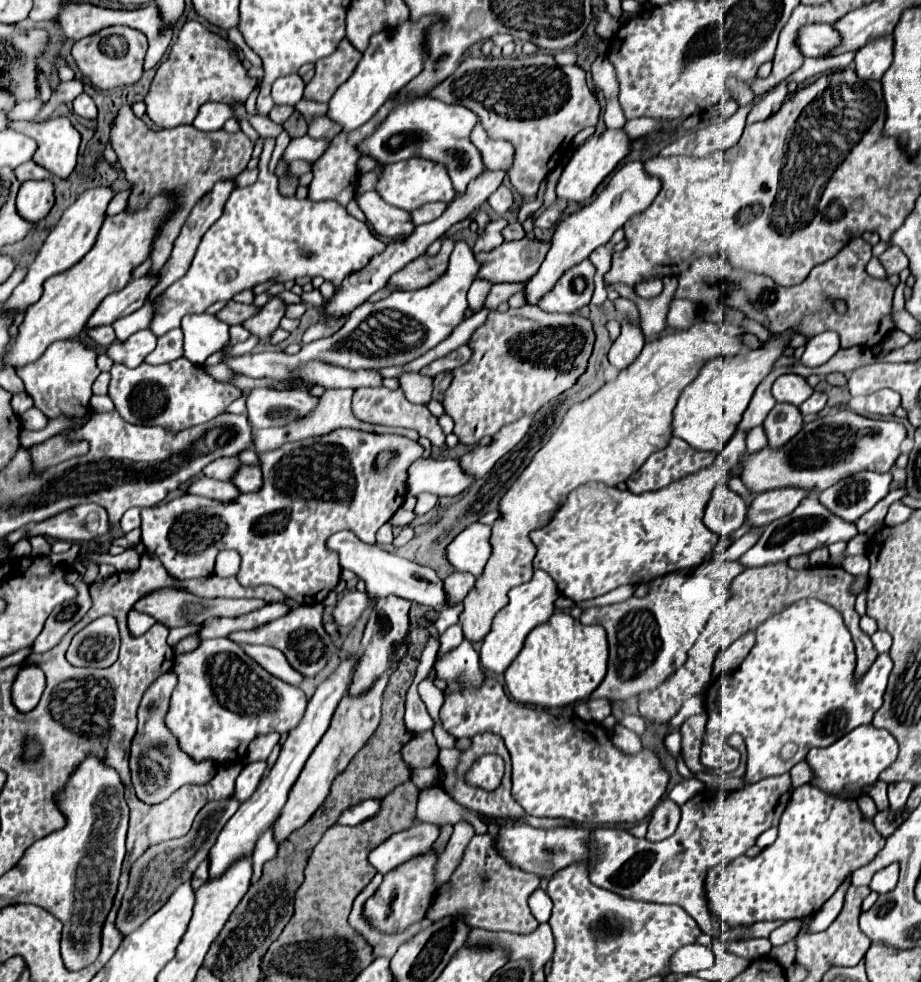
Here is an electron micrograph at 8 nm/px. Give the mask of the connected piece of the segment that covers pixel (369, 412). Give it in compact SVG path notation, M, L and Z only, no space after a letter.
M358 388L352 398L352 410L356 418L372 424L384 424L384 426L404 426L418 430L420 436L430 438L432 446L445 446L446 435L442 431L438 418L430 414L426 406L418 406L408 402L406 394L402 390L390 390L390 388Z

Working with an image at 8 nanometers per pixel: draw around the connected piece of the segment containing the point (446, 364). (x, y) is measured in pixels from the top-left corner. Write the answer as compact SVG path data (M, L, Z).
M463 345L450 354L434 360L432 364L424 366L424 368L420 370L420 374L422 374L422 376L434 376L434 374L440 372L440 370L453 370L468 362L471 356L472 350L467 345Z

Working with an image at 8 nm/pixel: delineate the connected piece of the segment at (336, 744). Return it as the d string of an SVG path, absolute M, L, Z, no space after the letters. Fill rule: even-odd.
M390 672L384 674L380 680L376 680L374 686L366 694L356 696L356 698L344 696L340 700L326 734L322 736L322 740L318 742L318 746L314 748L314 752L306 760L298 780L294 782L294 786L288 794L284 808L278 814L278 820L274 824L274 842L276 844L284 842L284 838L288 838L288 834L298 830L300 826L304 826L304 822L308 822L312 818L312 814L318 810L318 806L324 802L324 798L328 798L328 790L330 790L334 778L346 770L352 756L356 756L358 750L364 748L364 742L368 742L368 738L376 732L376 728L380 724L382 692L386 688L388 676L390 676Z

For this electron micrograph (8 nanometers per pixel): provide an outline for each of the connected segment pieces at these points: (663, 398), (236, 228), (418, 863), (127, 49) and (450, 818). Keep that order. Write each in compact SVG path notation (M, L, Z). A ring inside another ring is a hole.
M702 320L688 330L646 342L638 358L624 368L616 380L606 382L596 394L574 404L566 412L562 426L552 434L548 444L536 452L532 462L500 500L500 518L492 526L492 556L462 602L464 610L460 614L460 626L466 640L482 640L490 632L496 612L506 606L508 590L532 578L532 558L536 548L528 534L546 526L554 518L570 490L588 482L616 486L636 472L650 454L662 450L672 438L672 410L682 390L698 376L698 370L706 360L738 354L738 336L744 332L744 328L726 322ZM700 336L706 336L706 342L708 346L714 346L714 352L698 352Z
M275 138L264 139L258 180L252 186L238 188L230 194L224 214L202 236L186 276L154 300L156 316L150 330L156 336L164 336L166 330L178 328L182 316L200 314L218 300L228 302L240 290L270 278L286 282L300 276L322 276L334 286L340 286L344 276L362 270L372 256L382 254L386 242L382 242L366 222L350 216L338 202L284 198L278 192L276 176L268 172L275 142Z
M452 824L440 826L440 838L436 840L436 846L428 854L420 854L420 858L412 858L412 862L404 862L404 866L398 866L396 870L390 870L378 890L368 898L364 906L364 918L370 922L372 928L376 928L382 934L398 934L406 930L410 924L416 924L426 918L426 912L430 910L434 902L436 892L436 862L440 854L446 850L446 844L454 832Z
M108 26L100 32L78 40L72 48L72 56L82 72L96 88L110 90L116 86L128 86L140 80L144 72L144 54L148 50L148 42L140 30L132 30L128 26Z
M424 788L420 790L420 800L418 800L418 816L424 818L424 822L452 822L456 824L458 820L470 821L476 834L487 833L487 825L480 820L475 812L460 806L454 802L442 788Z

